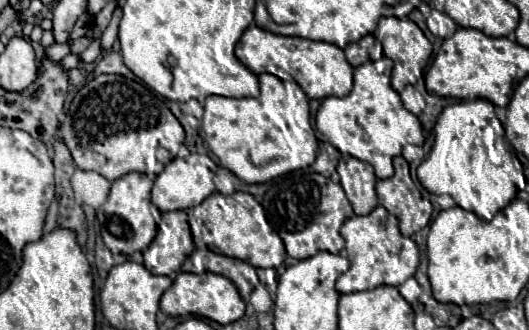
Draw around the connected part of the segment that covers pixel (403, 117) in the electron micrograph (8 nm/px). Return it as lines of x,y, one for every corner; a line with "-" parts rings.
381,58
377,62
367,62
355,68
353,72
353,90
345,98
329,96
321,102
315,126
317,130
341,152
363,162
369,162
375,168
377,178
391,178
393,174
393,156
401,154
405,144
423,144
423,128
415,114
411,114
399,94
391,88
391,68
393,62
389,58

